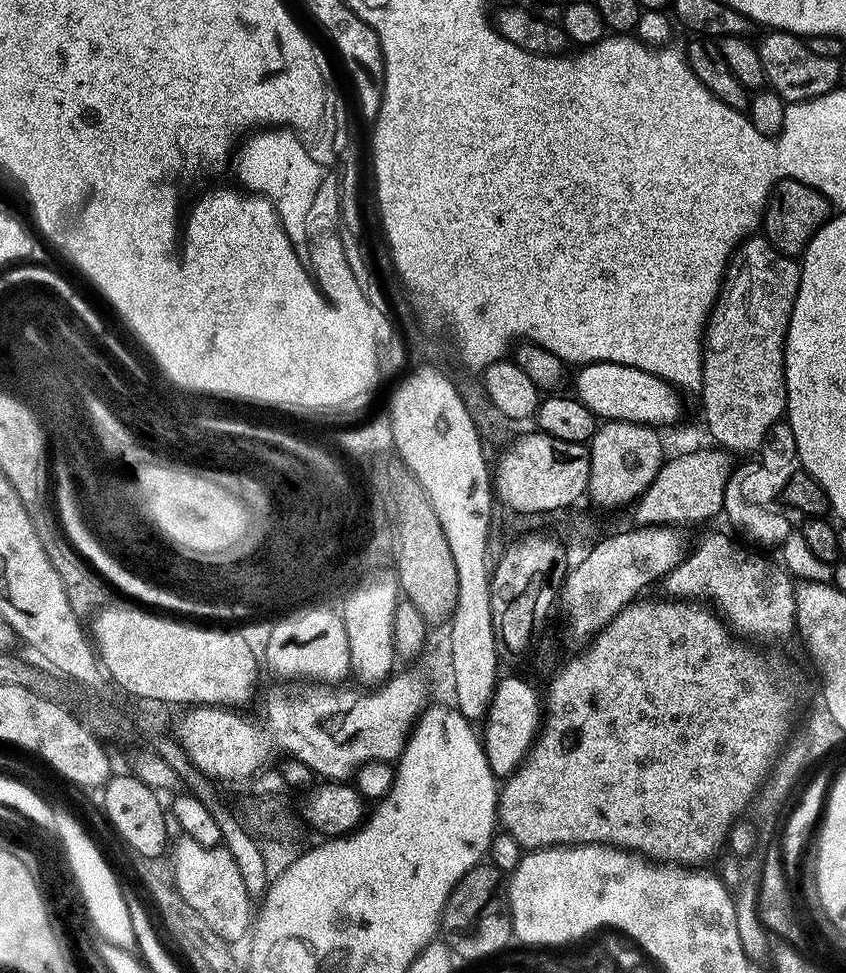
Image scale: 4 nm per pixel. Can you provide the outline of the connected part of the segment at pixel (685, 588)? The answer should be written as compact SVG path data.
M712 532L697 544L693 543L680 564L664 576L662 586L668 591L665 593L681 601L707 602L733 633L749 641L784 640L793 635L796 626L796 584L793 577L777 561L776 565L736 540Z

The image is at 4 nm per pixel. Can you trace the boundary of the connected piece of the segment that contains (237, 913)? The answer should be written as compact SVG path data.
M187 838L177 839L174 846L176 849L172 848L170 852L170 879L176 885L178 894L187 902L190 910L198 912L202 922L206 922L206 926L210 926L218 938L230 946L236 946L250 932L250 899L235 858L223 846L207 848Z

